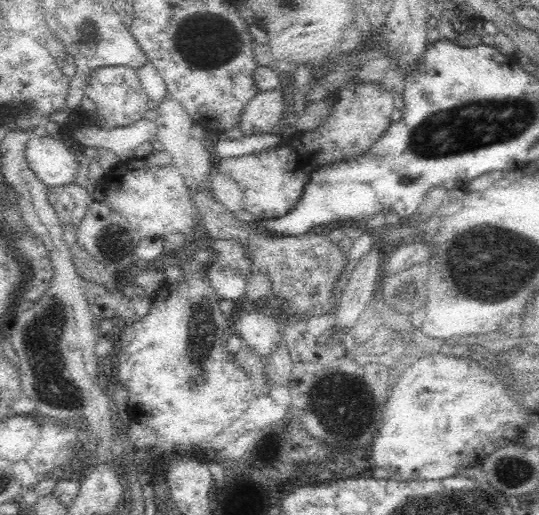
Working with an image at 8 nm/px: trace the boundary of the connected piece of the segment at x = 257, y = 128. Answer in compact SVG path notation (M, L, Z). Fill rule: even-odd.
M276 88L258 92L242 110L238 128L244 136L272 133L286 116L286 91Z

